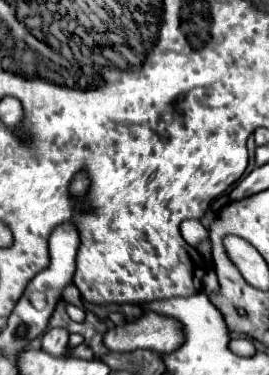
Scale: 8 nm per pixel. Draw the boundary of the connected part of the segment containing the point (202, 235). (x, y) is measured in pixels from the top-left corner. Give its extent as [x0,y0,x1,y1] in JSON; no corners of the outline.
[180,219,209,245]

